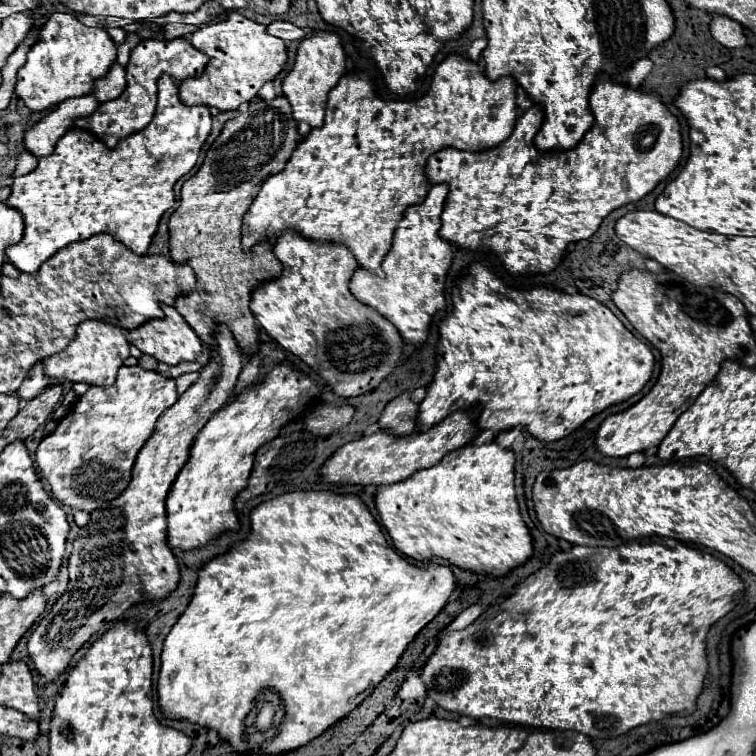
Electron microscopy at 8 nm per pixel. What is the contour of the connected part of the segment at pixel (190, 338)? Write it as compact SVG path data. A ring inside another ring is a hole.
M162 305L164 317L162 319L150 319L146 325L140 325L138 329L128 331L126 339L136 345L142 353L156 357L158 361L164 361L168 365L176 365L180 361L196 361L202 351L202 341L194 333L194 329L184 321L184 317L170 305Z

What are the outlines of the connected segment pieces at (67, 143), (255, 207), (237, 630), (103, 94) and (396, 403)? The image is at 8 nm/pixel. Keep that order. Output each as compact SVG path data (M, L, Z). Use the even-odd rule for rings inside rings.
M162 75L158 79L158 105L156 105L156 113L152 117L152 121L142 129L142 131L136 131L132 133L130 137L124 137L118 141L118 145L114 149L110 149L104 141L100 141L98 137L94 137L90 131L86 129L78 129L78 127L70 127L56 143L54 147L54 153L48 155L48 157L40 157L38 159L38 167L32 171L32 173L26 173L22 177L16 177L14 183L12 183L12 195L8 197L8 205L10 207L16 207L22 217L24 217L24 235L22 235L22 241L18 241L18 245L8 245L6 247L6 257L12 265L16 265L22 273L34 273L36 269L40 269L40 265L50 259L58 249L74 243L74 241L84 241L92 235L98 235L98 233L108 233L112 237L116 237L118 241L122 241L126 247L130 247L136 255L144 255L148 251L148 245L152 241L152 235L156 233L156 227L158 227L158 221L160 217L164 215L164 211L168 211L172 205L174 205L174 183L186 175L194 165L196 165L196 159L198 159L198 153L206 141L206 137L210 135L210 125L212 125L212 115L208 111L206 105L182 105L182 101L178 101L178 85L176 81L170 77L170 75Z
M450 53L446 55L446 59L434 69L434 75L430 79L430 87L426 91L426 95L418 97L418 99L382 99L376 91L374 91L374 83L370 79L362 79L358 75L342 75L342 79L338 81L338 85L328 93L328 103L326 103L326 117L324 117L324 125L312 129L294 149L292 157L286 161L286 167L264 179L264 183L260 185L260 191L256 195L256 199L252 201L252 205L248 207L248 213L242 219L242 247L250 249L254 247L260 239L270 239L274 241L284 229L296 229L300 235L310 237L310 239L320 239L320 241L336 241L336 243L344 243L346 247L352 249L358 265L382 273L380 263L384 259L384 255L388 253L390 245L392 245L392 235L396 229L396 223L402 219L402 213L408 205L416 205L422 203L428 191L428 177L426 177L426 159L444 149L444 147L456 147L456 149L468 149L468 151L484 151L490 149L498 143L502 143L514 129L514 121L516 121L518 113L516 113L516 81L514 77L500 77L496 81L490 81L484 71L480 69L480 65L460 53Z
M322 489L322 491L290 491L284 495L278 495L270 501L260 503L250 511L250 533L244 541L234 545L228 553L216 555L210 559L200 571L198 571L198 583L192 595L190 605L186 611L178 617L174 627L164 639L164 649L162 649L162 667L160 667L160 677L158 677L158 701L166 717L172 719L188 719L192 723L198 723L202 727L216 729L222 739L230 741L230 745L240 751L240 753L282 753L290 749L298 749L318 737L322 731L326 731L330 725L334 725L338 719L350 713L350 709L356 709L362 699L366 699L378 681L384 679L386 673L392 671L392 665L400 659L408 643L416 637L416 633L430 623L438 611L446 605L448 597L454 591L454 573L448 565L416 565L410 563L404 555L400 555L394 547L388 545L380 525L368 511L368 507L362 503L362 499L354 493L336 493L332 489ZM264 687L272 687L274 691L280 693L286 715L284 721L278 727L278 733L268 741L268 745L256 745L250 747L250 741L246 739L246 727L244 719L250 713L258 693Z
M114 63L106 77L100 77L98 81L94 81L94 97L104 103L104 101L110 101L110 99L116 99L124 87L126 87L126 79L124 79L124 67L120 63Z
M404 391L394 397L382 411L380 427L390 429L396 435L410 435L418 429L418 403L410 399L410 393Z

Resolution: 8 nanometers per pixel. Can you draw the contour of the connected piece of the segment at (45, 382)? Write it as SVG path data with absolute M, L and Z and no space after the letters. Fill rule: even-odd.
M42 361L38 363L38 365L34 365L32 369L30 369L30 373L26 375L26 379L22 381L22 385L20 385L20 389L18 389L18 395L22 397L22 399L32 399L32 397L36 397L44 387L48 387L50 385L50 377L46 377L46 371L44 371L44 365L42 365Z

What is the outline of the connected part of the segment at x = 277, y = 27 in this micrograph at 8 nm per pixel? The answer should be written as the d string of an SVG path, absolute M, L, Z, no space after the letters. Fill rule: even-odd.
M282 19L272 21L272 23L266 27L266 31L268 31L270 35L282 39L282 41L298 41L298 39L304 39L304 37L306 37L306 31L304 31L304 29L292 25L292 23L288 23L288 21L282 21Z

